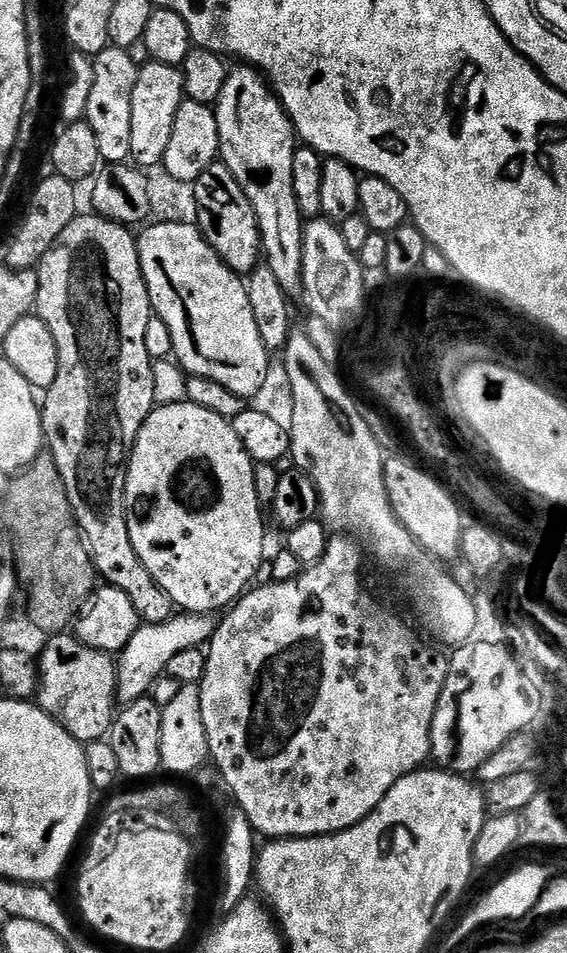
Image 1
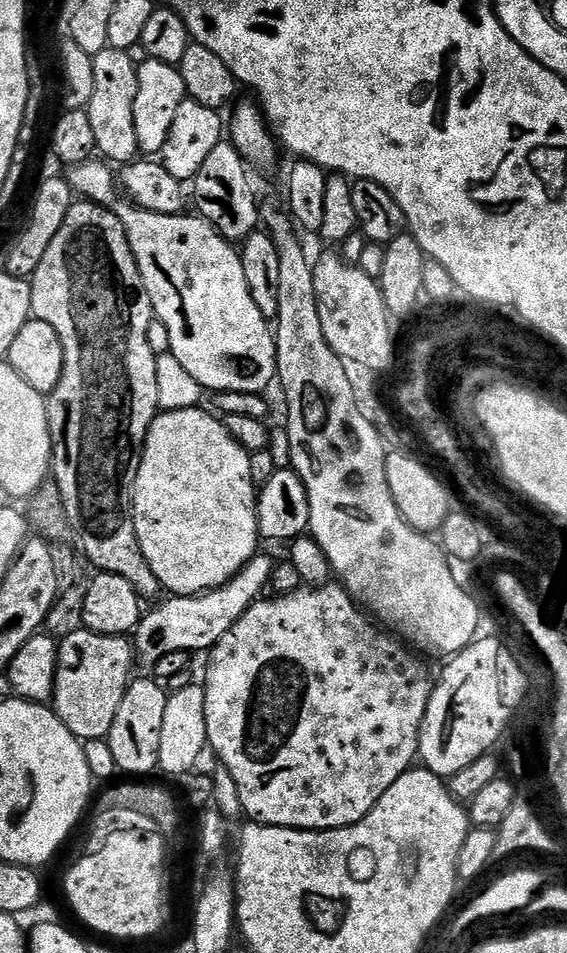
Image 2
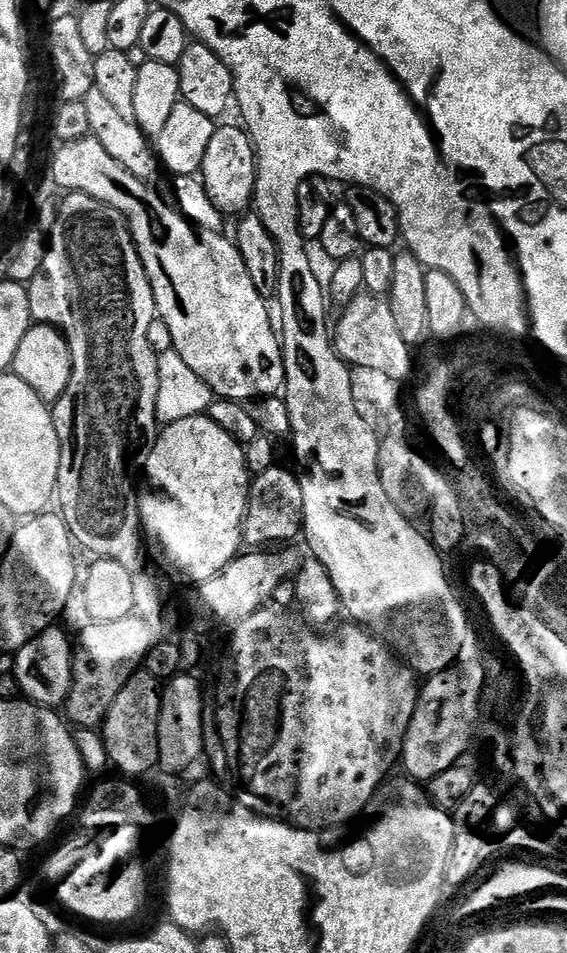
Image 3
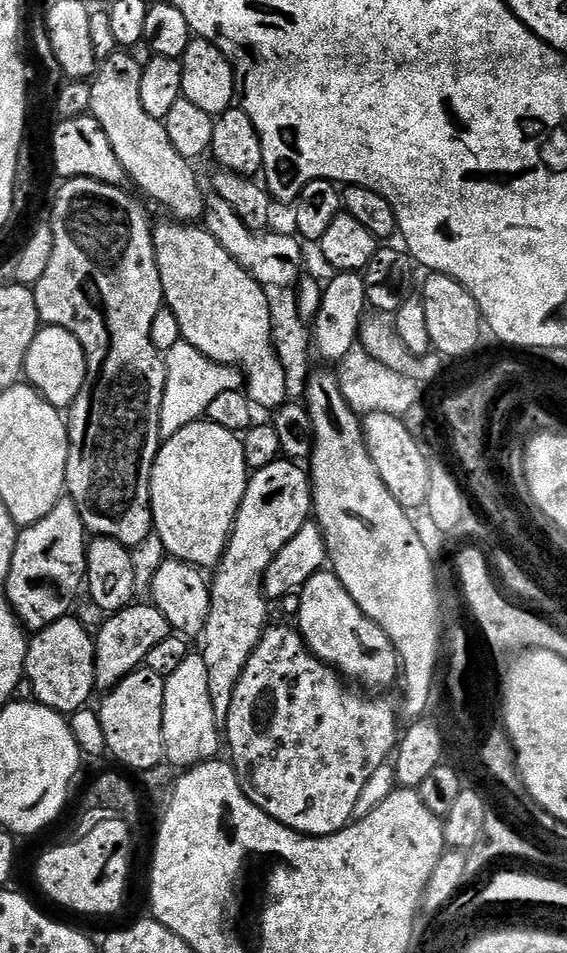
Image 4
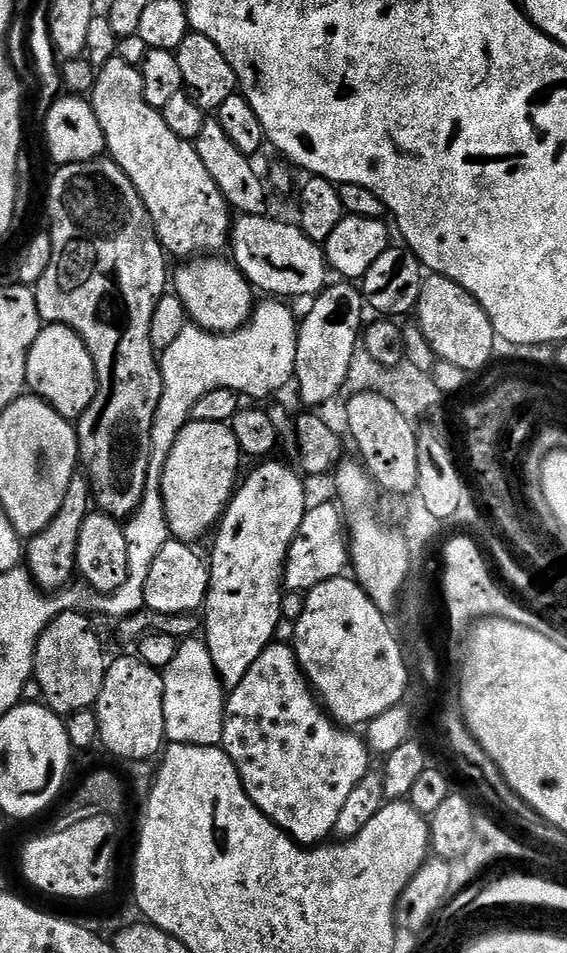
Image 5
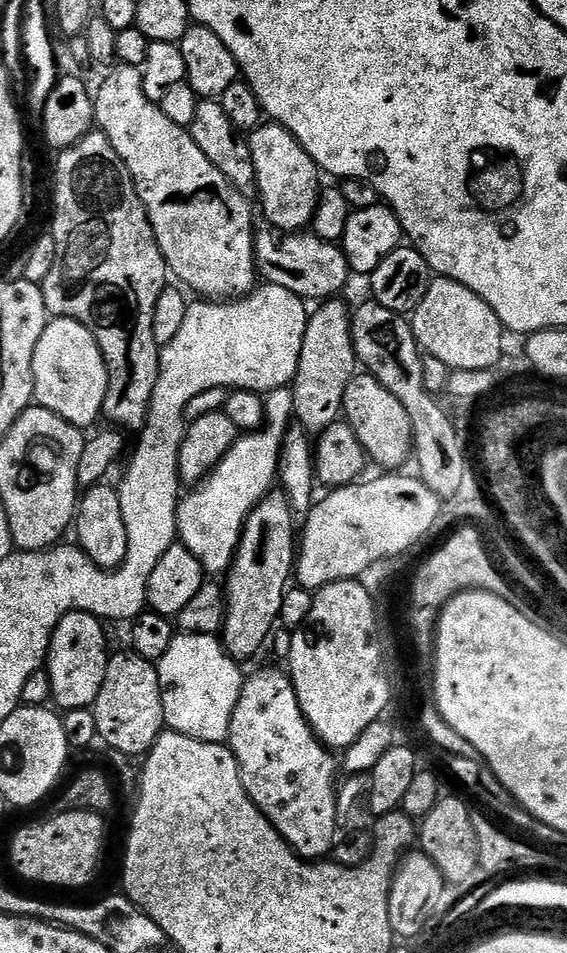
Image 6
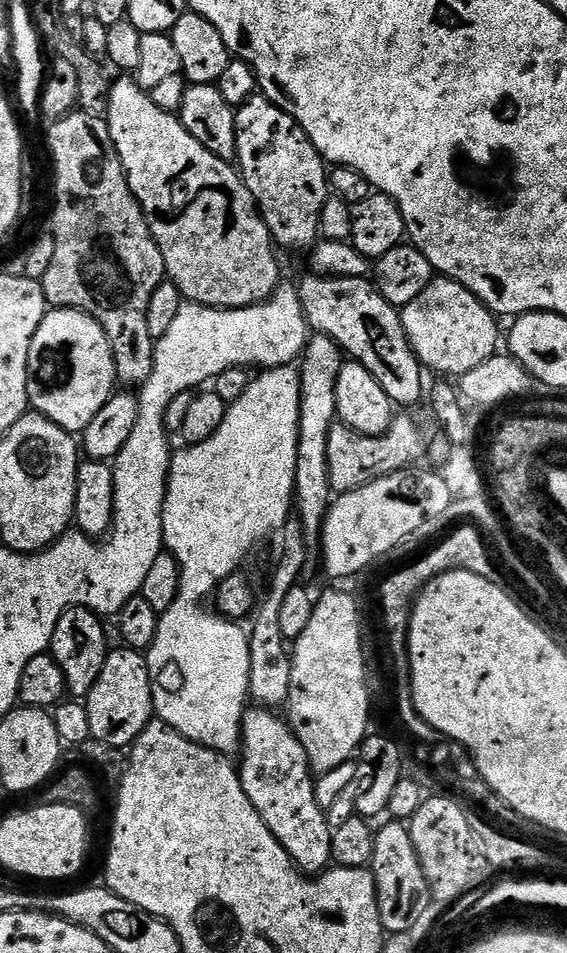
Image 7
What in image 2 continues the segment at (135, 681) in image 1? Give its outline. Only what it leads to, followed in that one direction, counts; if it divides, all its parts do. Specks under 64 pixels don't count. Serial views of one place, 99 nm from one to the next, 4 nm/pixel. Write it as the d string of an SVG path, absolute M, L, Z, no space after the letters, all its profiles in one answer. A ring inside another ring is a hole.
M257 554L229 584L215 588L212 592L205 592L202 596L172 596L165 604L157 603L155 605L157 608L153 612L145 611L134 633L137 661L141 665L144 663L148 670L152 670L158 661L166 658L166 654L175 652L199 654L200 651L203 653L212 649L220 641L222 634L226 634L226 630L230 630L234 622L238 622L238 618L246 614L250 605L265 595L273 567L274 560L263 554Z

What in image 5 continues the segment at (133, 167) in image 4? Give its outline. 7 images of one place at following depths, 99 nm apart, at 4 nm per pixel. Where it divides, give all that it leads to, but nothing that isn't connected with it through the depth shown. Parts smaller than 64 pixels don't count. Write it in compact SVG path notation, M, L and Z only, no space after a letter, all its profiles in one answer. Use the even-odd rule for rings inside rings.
M118 55L110 57L106 63L99 65L90 91L90 103L98 118L98 126L102 126L104 146L107 155L134 182L134 190L142 198L148 216L159 238L161 246L169 257L196 258L201 254L220 254L229 247L232 230L233 213L230 211L222 190L218 190L218 182L210 178L206 166L202 166L202 158L198 158L198 150L191 140L178 138L170 126L166 126L166 118L161 109L150 106L146 102L142 90L142 74L139 67L130 62L122 62Z

